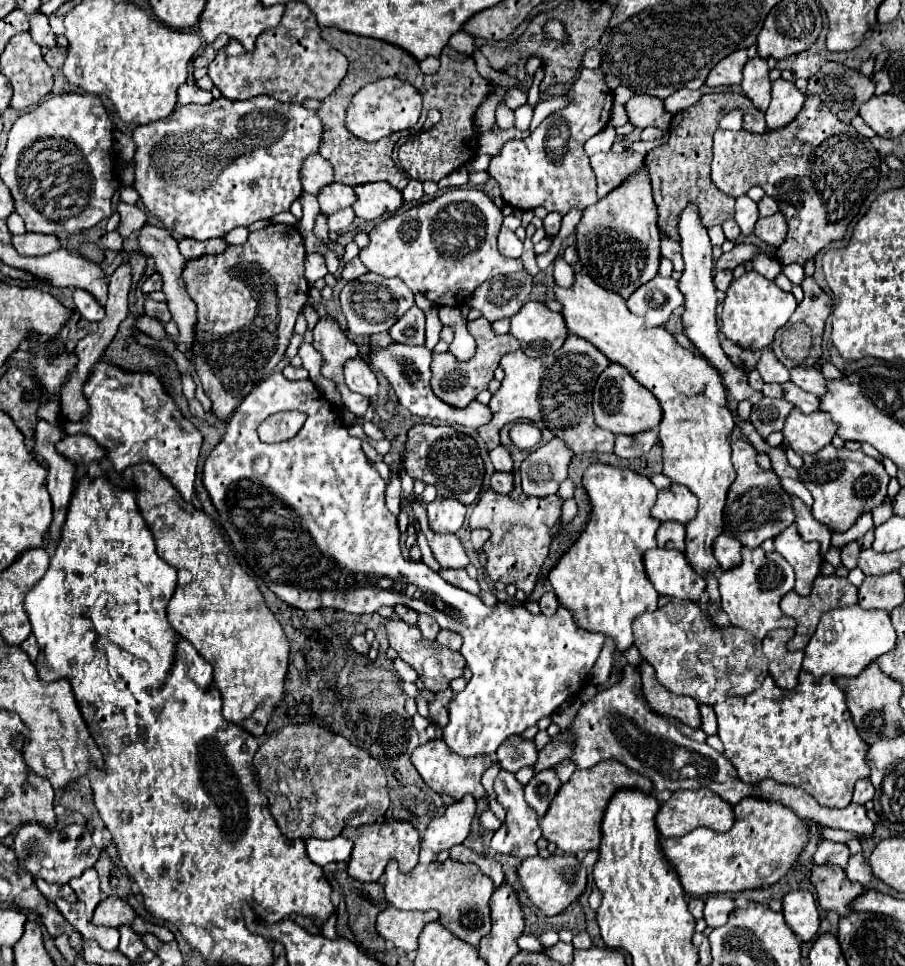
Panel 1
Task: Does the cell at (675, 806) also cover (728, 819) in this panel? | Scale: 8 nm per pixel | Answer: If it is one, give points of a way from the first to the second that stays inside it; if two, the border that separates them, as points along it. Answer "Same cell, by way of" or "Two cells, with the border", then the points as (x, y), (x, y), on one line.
Same cell, by way of (700, 814)

